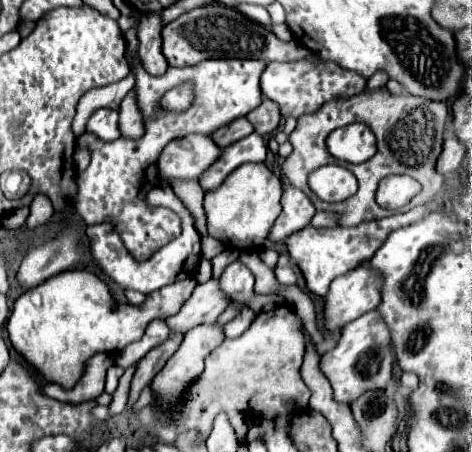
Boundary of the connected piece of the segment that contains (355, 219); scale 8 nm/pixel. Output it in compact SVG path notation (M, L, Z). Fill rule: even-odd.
M385 87L377 89L377 91L363 91L355 97L349 97L349 101L341 101L341 105L337 105L335 101L329 101L329 103L323 103L315 113L307 113L297 119L297 127L289 135L293 153L283 161L281 169L283 169L285 177L293 185L299 185L299 189L313 201L317 211L337 213L339 227L355 227L363 221L383 219L393 213L405 213L405 211L421 205L421 201L425 201L425 197L433 197L433 193L437 193L445 181L445 177L437 171L437 159L443 151L443 131L445 131L447 115L449 115L449 111L447 111L445 103L421 101L419 97L409 97L409 95L395 97ZM349 123L365 123L365 125L369 125L369 129L373 129L373 133L377 137L377 153L369 161L359 163L359 165L335 159L333 155L329 155L329 151L325 147L327 135L335 127L343 127ZM329 163L341 165L357 177L359 189L355 195L351 195L349 199L339 201L339 203L325 203L311 191L311 187L307 183L309 173L319 169L321 165L329 165ZM395 173L401 173L401 175L409 173L409 177L417 179L423 185L423 191L415 199L411 199L411 203L407 203L405 207L401 207L397 211L389 211L375 203L375 191L383 177L395 175Z

